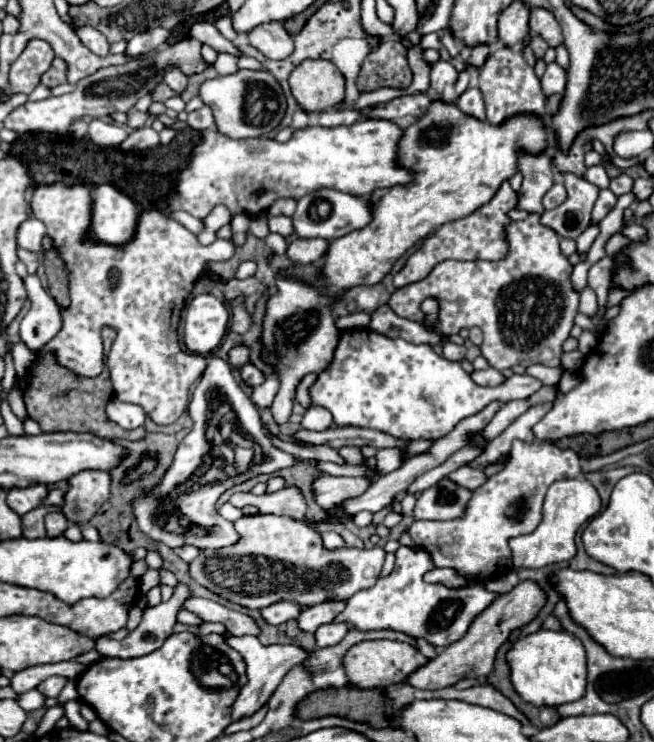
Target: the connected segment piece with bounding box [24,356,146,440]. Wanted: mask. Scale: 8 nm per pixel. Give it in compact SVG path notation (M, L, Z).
M38 356L30 374L28 386L24 390L24 404L28 416L40 424L44 432L90 432L98 438L108 440L140 440L146 430L140 426L138 430L124 430L106 416L106 404L112 398L112 382L110 372L104 370L96 378L80 378L74 372L56 364L54 356Z

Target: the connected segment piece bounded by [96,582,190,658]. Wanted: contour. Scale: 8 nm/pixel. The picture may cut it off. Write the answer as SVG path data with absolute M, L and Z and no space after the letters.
M180 582L180 584L174 588L174 594L172 594L172 598L170 598L168 602L162 602L162 604L154 606L154 608L146 608L146 610L144 610L142 622L138 624L138 628L136 628L134 632L130 632L122 642L116 642L116 640L110 640L110 638L104 636L104 638L98 638L98 640L96 640L96 650L98 650L102 656L106 656L106 658L110 658L110 656L114 656L114 658L138 658L138 656L146 656L146 654L158 650L158 648L164 644L164 640L166 640L168 636L172 636L178 610L182 608L182 604L184 604L184 600L186 600L188 596L190 596L188 586L186 586L184 582Z

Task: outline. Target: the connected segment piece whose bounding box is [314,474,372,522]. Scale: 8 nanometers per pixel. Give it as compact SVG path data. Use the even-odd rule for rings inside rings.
M322 476L314 482L314 492L316 492L316 502L328 510L334 512L334 516L342 522L352 520L348 514L344 514L340 508L346 500L362 496L372 482L368 478L336 478L336 476Z

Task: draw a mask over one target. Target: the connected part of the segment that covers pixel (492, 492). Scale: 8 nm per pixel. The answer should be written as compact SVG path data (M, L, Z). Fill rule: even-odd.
M514 440L512 450L510 450L510 460L500 470L498 474L490 476L482 488L476 488L470 504L466 506L466 516L464 518L454 518L454 520L440 520L440 522L414 522L408 530L412 540L420 544L424 550L430 552L432 560L436 566L450 566L456 572L462 572L466 578L472 580L490 580L496 576L502 576L512 570L512 554L508 548L508 538L520 536L520 534L530 534L542 520L542 502L546 496L546 488L556 482L556 480L566 480L566 478L576 478L580 472L580 456L572 448L560 448L552 442L520 442Z

